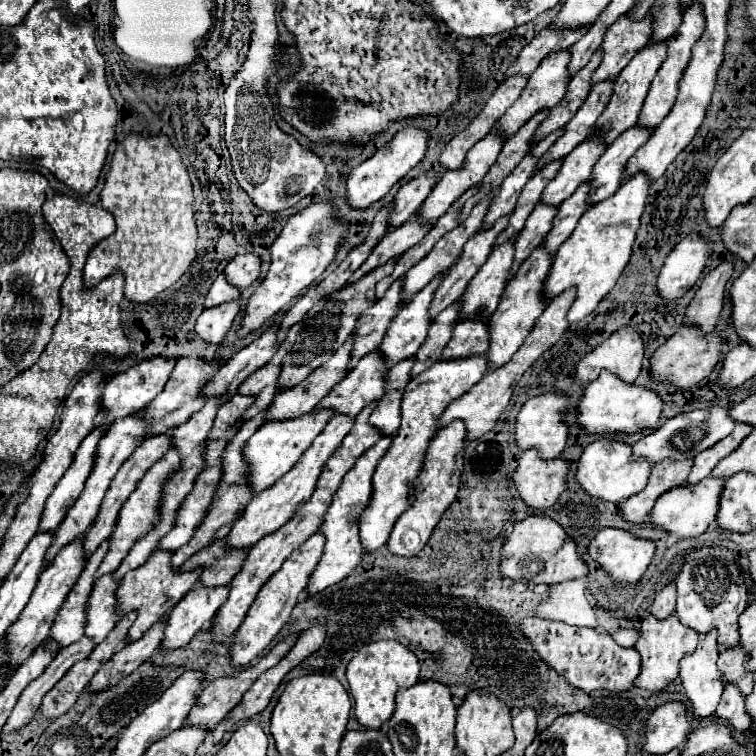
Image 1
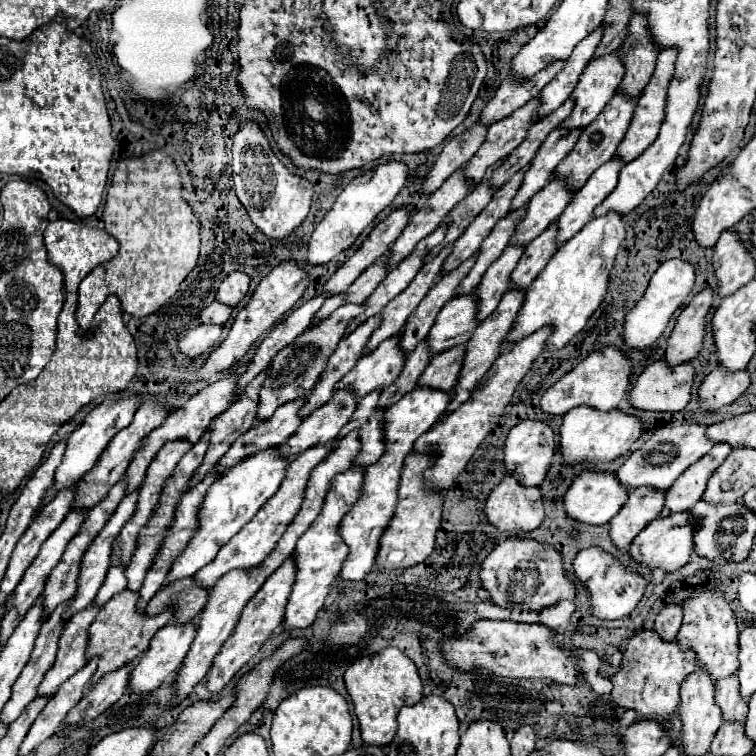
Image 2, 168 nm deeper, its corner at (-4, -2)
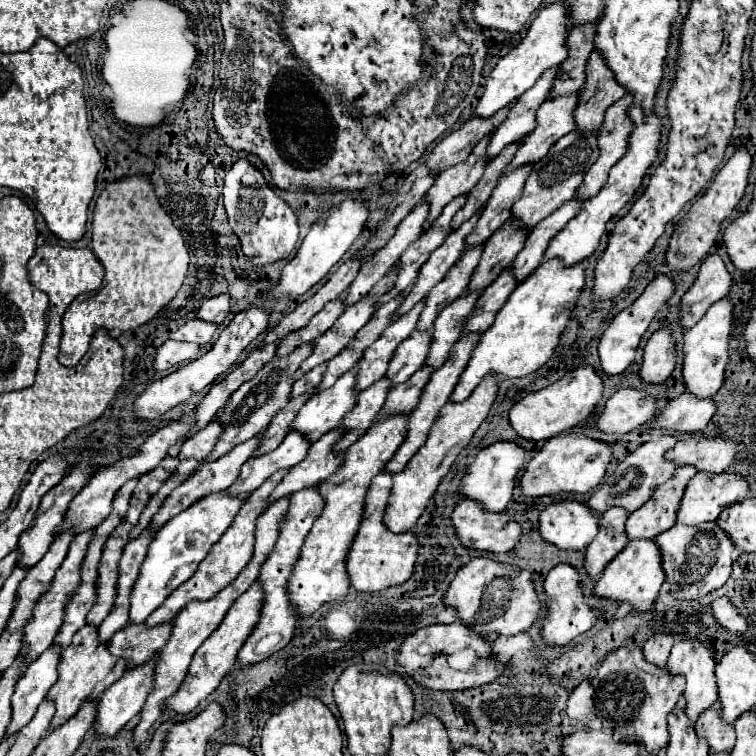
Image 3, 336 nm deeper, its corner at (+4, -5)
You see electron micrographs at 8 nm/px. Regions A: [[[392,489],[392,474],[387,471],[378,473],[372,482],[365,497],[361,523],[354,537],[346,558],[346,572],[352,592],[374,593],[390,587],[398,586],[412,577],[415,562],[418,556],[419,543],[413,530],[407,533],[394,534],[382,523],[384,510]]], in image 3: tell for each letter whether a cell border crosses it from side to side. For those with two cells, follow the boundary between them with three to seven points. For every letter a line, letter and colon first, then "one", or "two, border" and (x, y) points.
A: one

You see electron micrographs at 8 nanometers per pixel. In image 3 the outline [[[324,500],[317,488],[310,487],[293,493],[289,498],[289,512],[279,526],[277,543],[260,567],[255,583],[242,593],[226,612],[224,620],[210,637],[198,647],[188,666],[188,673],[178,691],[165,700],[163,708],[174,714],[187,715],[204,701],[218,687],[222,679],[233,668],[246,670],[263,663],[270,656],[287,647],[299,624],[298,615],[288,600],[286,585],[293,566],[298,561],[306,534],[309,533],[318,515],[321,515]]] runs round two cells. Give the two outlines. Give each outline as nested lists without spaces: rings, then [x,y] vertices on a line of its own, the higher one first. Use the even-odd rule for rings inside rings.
[[[310,487],[302,489],[297,493],[293,493],[289,498],[289,512],[285,516],[285,520],[279,526],[277,543],[274,545],[268,558],[260,567],[258,578],[255,582],[259,583],[259,587],[263,593],[262,608],[258,623],[255,623],[254,630],[250,632],[250,636],[246,642],[242,644],[242,648],[238,651],[235,668],[237,670],[246,670],[250,666],[263,663],[270,656],[280,652],[283,647],[287,647],[292,640],[293,633],[299,624],[298,615],[292,608],[292,604],[288,600],[286,585],[290,577],[293,566],[298,561],[302,545],[305,543],[306,534],[309,533],[314,521],[318,515],[321,515],[324,507],[324,500],[318,494],[317,488]]]
[[[255,582],[234,601],[220,626],[216,628],[214,633],[211,633],[210,637],[206,638],[206,641],[194,653],[192,662],[188,666],[188,673],[178,687],[178,691],[165,700],[163,706],[165,710],[180,715],[191,713],[218,687],[222,679],[232,672],[235,668],[238,651],[250,636],[250,632],[254,630],[255,623],[258,623],[262,599],[262,589],[259,587],[259,583]]]

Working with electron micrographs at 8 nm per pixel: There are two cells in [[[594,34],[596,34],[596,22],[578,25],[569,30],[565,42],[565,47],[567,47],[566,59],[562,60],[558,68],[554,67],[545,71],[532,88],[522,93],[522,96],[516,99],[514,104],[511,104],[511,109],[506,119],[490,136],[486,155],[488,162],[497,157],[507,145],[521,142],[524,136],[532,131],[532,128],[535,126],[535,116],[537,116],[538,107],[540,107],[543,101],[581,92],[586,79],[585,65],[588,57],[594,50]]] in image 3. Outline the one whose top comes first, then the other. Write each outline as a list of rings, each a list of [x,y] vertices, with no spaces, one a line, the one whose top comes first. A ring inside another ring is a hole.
[[[596,22],[578,25],[569,30],[565,42],[567,56],[558,66],[557,78],[554,79],[554,86],[546,96],[547,100],[581,92],[586,79],[585,65],[594,50],[594,34]]]
[[[558,68],[545,71],[532,88],[522,93],[506,116],[506,119],[492,132],[487,145],[486,159],[489,162],[505,149],[507,145],[521,142],[527,133],[535,126],[535,116],[538,107],[547,101],[550,89],[554,86]]]

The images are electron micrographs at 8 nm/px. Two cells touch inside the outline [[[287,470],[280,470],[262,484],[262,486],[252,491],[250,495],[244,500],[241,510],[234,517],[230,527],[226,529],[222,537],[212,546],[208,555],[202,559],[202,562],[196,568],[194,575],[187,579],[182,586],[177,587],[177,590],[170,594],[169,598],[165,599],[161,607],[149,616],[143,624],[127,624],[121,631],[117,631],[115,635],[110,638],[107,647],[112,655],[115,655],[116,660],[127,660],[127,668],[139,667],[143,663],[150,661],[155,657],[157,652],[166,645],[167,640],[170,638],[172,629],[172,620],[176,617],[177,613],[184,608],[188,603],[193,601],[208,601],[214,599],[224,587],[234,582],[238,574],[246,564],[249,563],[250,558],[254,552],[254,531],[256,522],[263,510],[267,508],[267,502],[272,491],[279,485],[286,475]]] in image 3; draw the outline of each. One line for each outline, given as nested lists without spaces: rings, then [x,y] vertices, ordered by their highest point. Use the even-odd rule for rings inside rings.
[[[287,470],[277,471],[277,473],[271,475],[262,486],[252,491],[250,495],[247,495],[241,510],[238,510],[238,514],[234,517],[230,527],[226,529],[222,537],[212,546],[208,555],[202,559],[194,575],[191,575],[190,579],[182,583],[182,586],[177,587],[177,590],[175,590],[173,594],[170,594],[169,598],[165,599],[162,606],[158,607],[158,609],[149,616],[149,619],[146,619],[145,623],[143,623],[146,627],[152,628],[163,625],[163,623],[167,621],[174,620],[177,613],[188,603],[214,599],[214,596],[218,595],[224,587],[234,582],[234,579],[238,577],[240,571],[246,567],[246,564],[249,563],[250,558],[252,558],[255,542],[254,531],[257,519],[260,514],[263,513],[263,510],[267,508],[269,496],[272,491],[274,491],[275,487],[281,483],[286,472]]]
[[[172,620],[148,628],[144,624],[127,624],[110,638],[107,647],[116,660],[127,660],[127,668],[150,661],[170,638]]]

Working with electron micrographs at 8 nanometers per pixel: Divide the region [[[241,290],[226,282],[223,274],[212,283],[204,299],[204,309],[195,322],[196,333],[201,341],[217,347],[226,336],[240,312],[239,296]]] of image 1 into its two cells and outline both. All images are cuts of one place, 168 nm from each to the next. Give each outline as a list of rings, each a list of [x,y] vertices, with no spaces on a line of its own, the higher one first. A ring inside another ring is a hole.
[[[220,274],[218,278],[215,278],[206,299],[204,299],[204,309],[213,309],[216,306],[225,305],[226,302],[233,302],[241,296],[240,291],[238,287],[228,284],[223,274]]]
[[[236,299],[213,309],[203,310],[195,322],[196,333],[201,341],[208,343],[211,347],[220,345],[240,312],[239,305],[240,301]]]

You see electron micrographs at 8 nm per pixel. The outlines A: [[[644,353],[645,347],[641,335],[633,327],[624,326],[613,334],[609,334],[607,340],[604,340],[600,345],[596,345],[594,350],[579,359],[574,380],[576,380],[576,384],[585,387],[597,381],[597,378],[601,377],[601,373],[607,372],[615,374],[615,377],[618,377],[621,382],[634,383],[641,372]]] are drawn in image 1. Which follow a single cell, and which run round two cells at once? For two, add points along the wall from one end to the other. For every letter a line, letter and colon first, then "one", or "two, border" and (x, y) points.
A: one

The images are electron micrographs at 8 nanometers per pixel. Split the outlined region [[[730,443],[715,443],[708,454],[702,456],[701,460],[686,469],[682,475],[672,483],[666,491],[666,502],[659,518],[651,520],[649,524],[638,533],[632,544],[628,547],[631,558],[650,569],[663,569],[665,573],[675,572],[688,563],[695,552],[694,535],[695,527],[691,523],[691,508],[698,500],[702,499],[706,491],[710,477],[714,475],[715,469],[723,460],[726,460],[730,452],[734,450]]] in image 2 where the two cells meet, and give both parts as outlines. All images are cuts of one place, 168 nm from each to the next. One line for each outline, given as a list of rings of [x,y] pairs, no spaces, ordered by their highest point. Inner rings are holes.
[[[715,443],[708,454],[701,460],[686,469],[682,475],[672,483],[666,491],[666,502],[663,505],[661,516],[673,515],[676,512],[689,511],[702,499],[710,477],[730,452],[734,450],[730,443]]]
[[[676,512],[669,516],[659,516],[638,533],[628,547],[631,558],[650,569],[663,569],[665,573],[675,572],[688,563],[695,552],[695,527],[691,523],[691,512]]]

